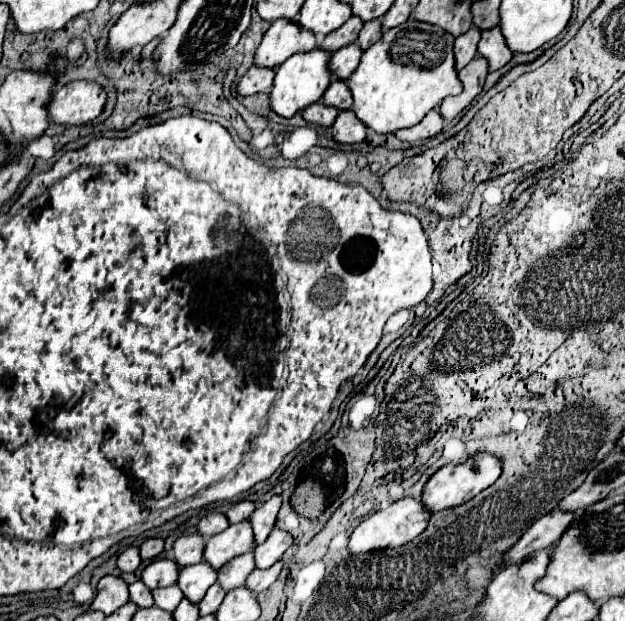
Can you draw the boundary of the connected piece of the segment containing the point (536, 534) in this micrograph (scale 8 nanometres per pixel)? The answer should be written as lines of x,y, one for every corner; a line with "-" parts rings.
554,510
540,520
536,520
528,532
518,540
514,548
510,548
504,556
504,564
516,564
524,558
528,558
534,550
548,548
558,542
558,538
568,530
570,522
576,518
574,512
564,512
564,510

